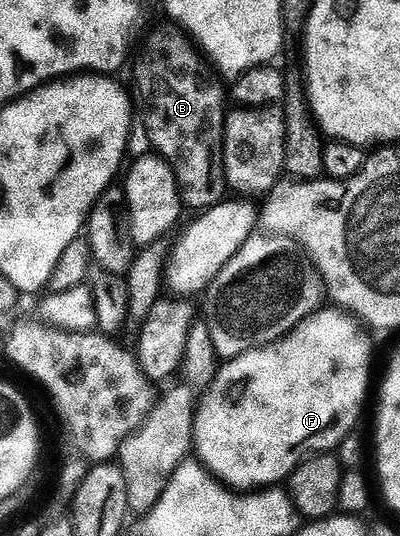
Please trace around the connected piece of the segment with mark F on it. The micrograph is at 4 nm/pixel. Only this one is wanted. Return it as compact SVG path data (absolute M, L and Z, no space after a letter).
M321 310L311 319L300 324L283 340L269 348L260 348L257 352L247 352L237 360L229 360L217 371L216 379L206 388L204 401L199 401L195 409L195 424L192 430L194 452L199 463L207 469L221 484L232 490L260 490L265 486L276 486L287 481L298 465L312 459L313 456L331 453L339 449L340 444L353 431L356 419L360 416L360 407L368 396L368 375L372 372L372 344L368 341L369 333L355 319L340 310Z

